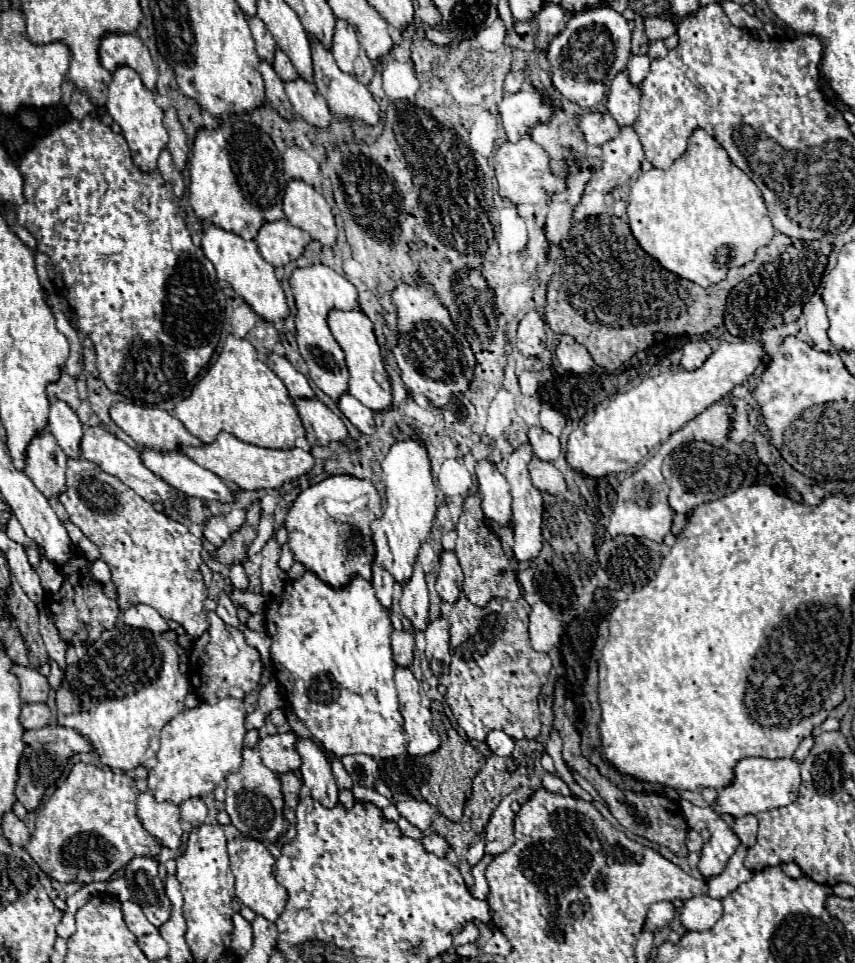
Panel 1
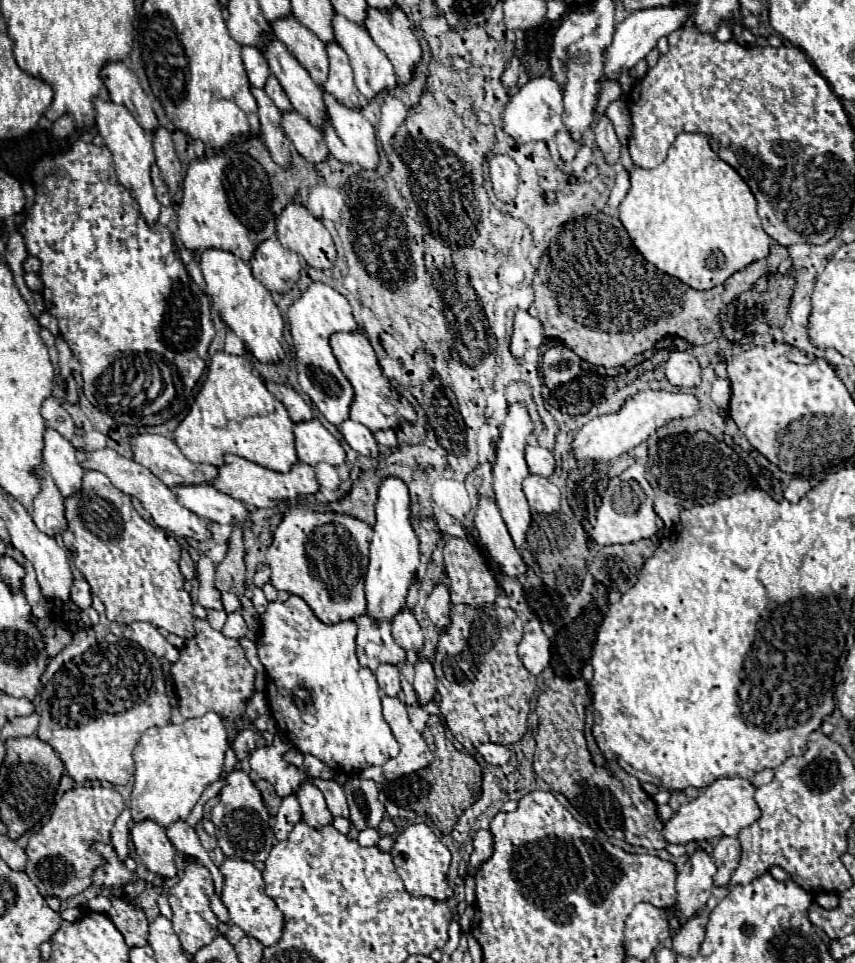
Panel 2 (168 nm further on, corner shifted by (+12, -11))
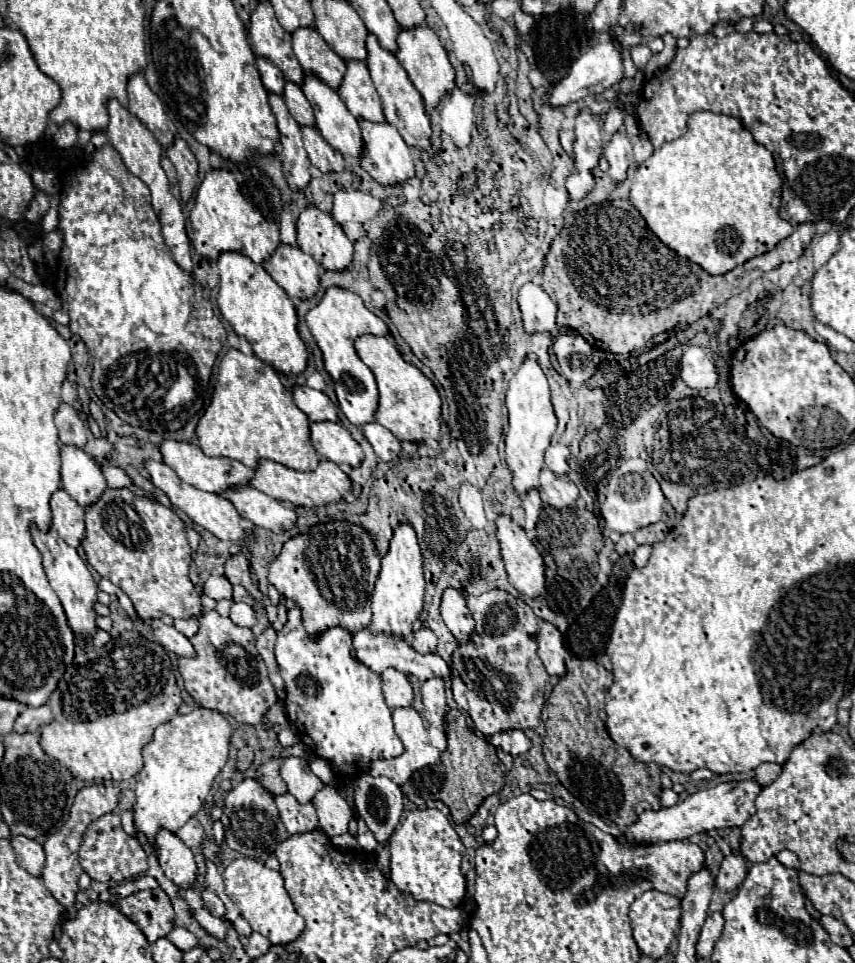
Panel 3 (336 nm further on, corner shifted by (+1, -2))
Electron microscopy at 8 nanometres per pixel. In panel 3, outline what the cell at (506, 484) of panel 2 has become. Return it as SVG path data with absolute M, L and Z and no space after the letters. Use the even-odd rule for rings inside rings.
M525 359L515 377L509 381L507 391L507 409L509 409L509 431L505 435L505 459L507 467L513 473L511 485L519 497L525 497L531 489L539 489L539 471L543 469L543 451L549 445L551 435L555 433L555 413L549 399L547 377L535 359Z

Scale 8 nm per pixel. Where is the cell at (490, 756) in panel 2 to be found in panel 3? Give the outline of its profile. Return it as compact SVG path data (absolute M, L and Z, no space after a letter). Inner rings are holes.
M513 729L513 731L503 731L501 733L501 749L505 753L509 753L511 757L517 757L517 755L529 751L529 747L531 747L531 741L525 737L523 731Z

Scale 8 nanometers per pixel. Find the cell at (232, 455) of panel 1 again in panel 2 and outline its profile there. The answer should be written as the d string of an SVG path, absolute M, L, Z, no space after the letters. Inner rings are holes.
M226 454L224 456L226 464L218 468L218 476L216 480L212 480L212 486L224 494L230 494L236 500L242 500L248 506L256 506L256 508L274 508L284 500L302 496L302 494L316 494L318 492L318 480L316 480L316 472L312 466L304 464L304 462L296 462L294 468L288 474L280 474L268 468L262 468L254 462L248 462L240 456L234 454Z

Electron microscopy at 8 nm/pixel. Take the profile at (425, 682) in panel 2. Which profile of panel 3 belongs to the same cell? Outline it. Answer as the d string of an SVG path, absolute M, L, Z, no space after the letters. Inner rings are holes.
M431 677L423 683L421 687L423 693L423 705L425 705L425 717L429 719L431 725L439 727L445 731L445 713L447 713L447 703L445 703L445 687L441 677Z

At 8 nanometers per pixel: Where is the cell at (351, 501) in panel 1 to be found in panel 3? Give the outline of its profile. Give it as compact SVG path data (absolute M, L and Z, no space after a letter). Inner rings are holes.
M325 521L311 525L307 533L295 535L283 545L281 553L269 567L269 583L273 583L281 595L293 599L297 607L301 607L303 625L311 635L335 625L357 633L371 623L371 593L379 575L379 567L381 557L377 553L377 541L365 527L353 525L349 521Z

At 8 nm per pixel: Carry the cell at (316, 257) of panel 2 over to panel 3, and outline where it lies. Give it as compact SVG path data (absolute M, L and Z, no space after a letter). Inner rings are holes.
M307 205L297 219L297 245L311 253L323 269L341 271L353 261L353 243L325 211Z

